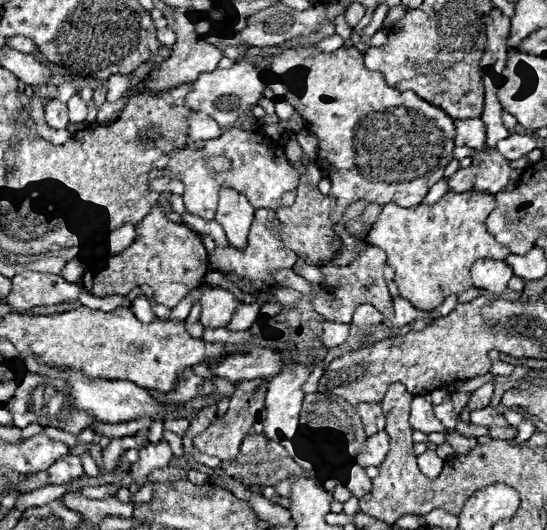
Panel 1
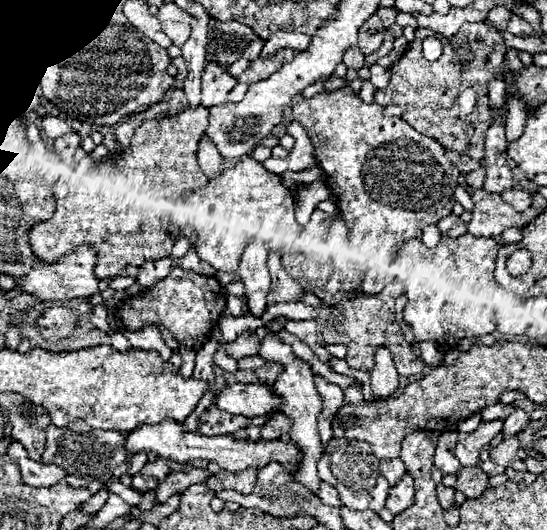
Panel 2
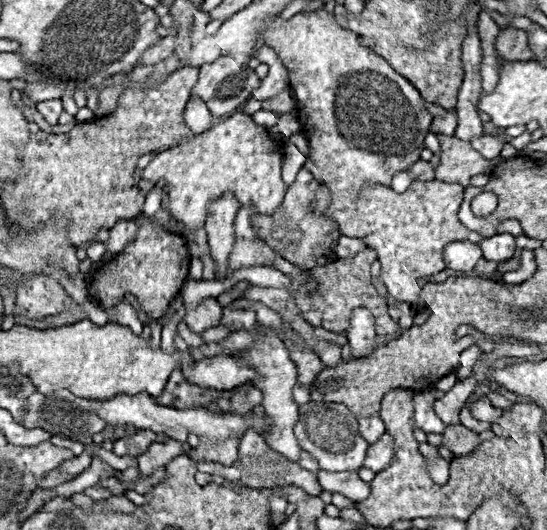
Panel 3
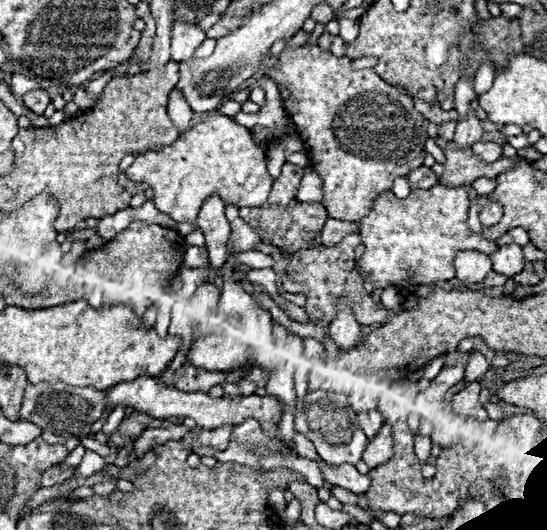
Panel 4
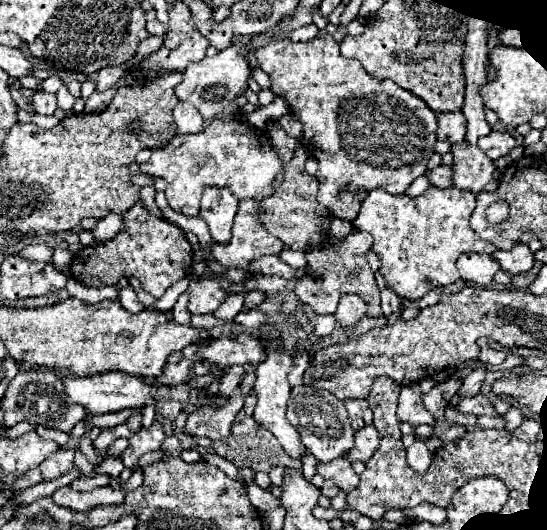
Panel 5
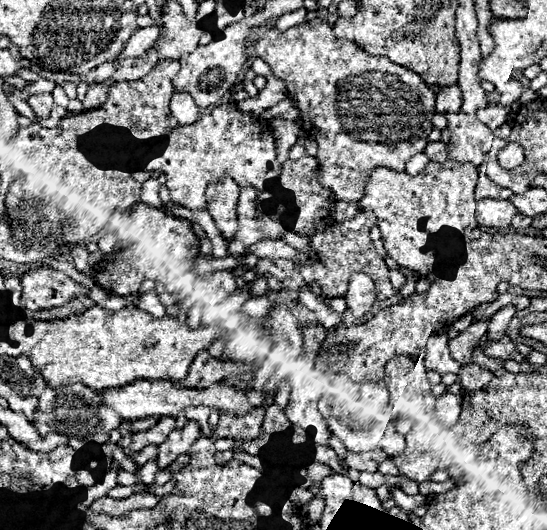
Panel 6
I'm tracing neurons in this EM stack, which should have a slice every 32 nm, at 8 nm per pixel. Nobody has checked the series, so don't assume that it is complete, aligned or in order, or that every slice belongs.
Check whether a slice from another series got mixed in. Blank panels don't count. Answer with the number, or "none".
none

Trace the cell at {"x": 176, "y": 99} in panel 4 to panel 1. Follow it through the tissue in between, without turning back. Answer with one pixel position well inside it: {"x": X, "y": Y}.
{"x": 202, "y": 128}

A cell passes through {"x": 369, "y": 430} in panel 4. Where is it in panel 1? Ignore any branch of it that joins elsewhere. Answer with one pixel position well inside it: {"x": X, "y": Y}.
{"x": 373, "y": 421}

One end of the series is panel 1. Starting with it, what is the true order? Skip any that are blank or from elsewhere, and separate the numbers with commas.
1, 5, 6, 3, 2, 4

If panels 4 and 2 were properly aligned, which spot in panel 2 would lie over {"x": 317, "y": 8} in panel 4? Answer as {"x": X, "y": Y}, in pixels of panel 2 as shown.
{"x": 348, "y": 55}

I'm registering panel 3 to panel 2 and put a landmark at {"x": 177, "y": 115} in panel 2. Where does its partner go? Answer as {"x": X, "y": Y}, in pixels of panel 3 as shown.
{"x": 165, "y": 75}

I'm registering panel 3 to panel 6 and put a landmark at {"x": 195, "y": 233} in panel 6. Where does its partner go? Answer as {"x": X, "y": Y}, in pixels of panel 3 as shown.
{"x": 188, "y": 251}

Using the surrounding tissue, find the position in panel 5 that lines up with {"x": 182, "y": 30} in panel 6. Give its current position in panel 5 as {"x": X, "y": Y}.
{"x": 190, "y": 40}

